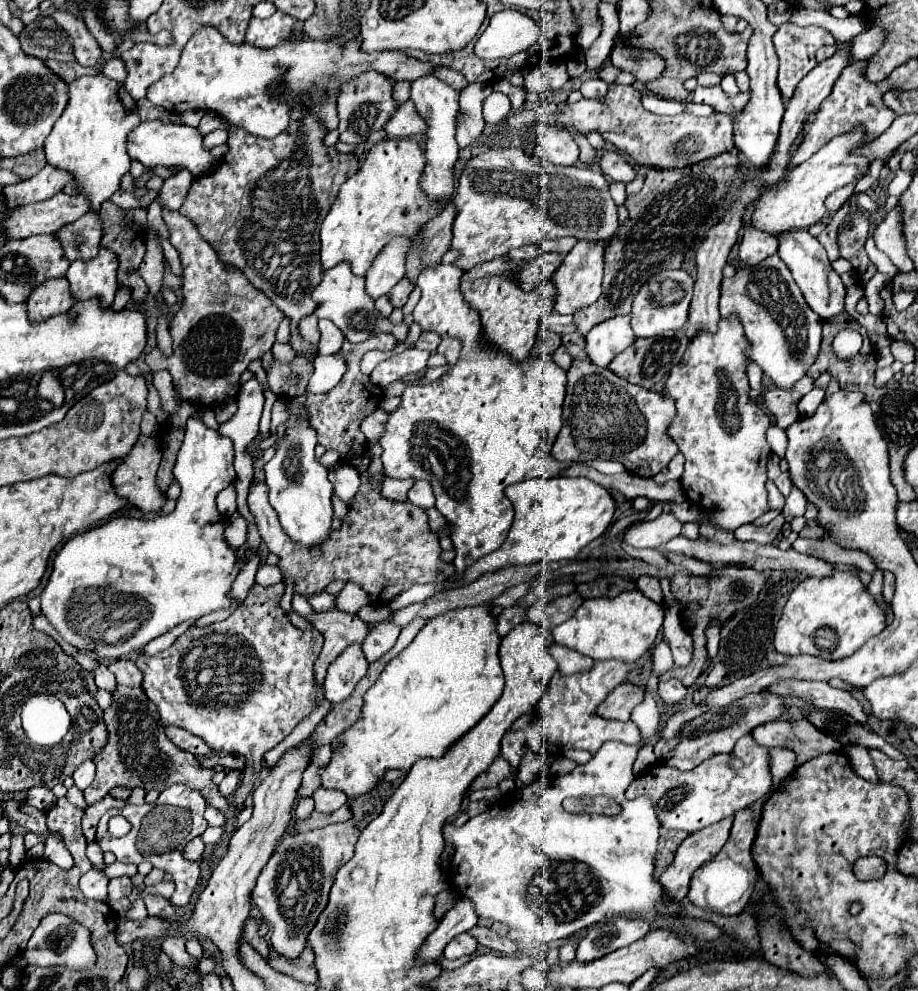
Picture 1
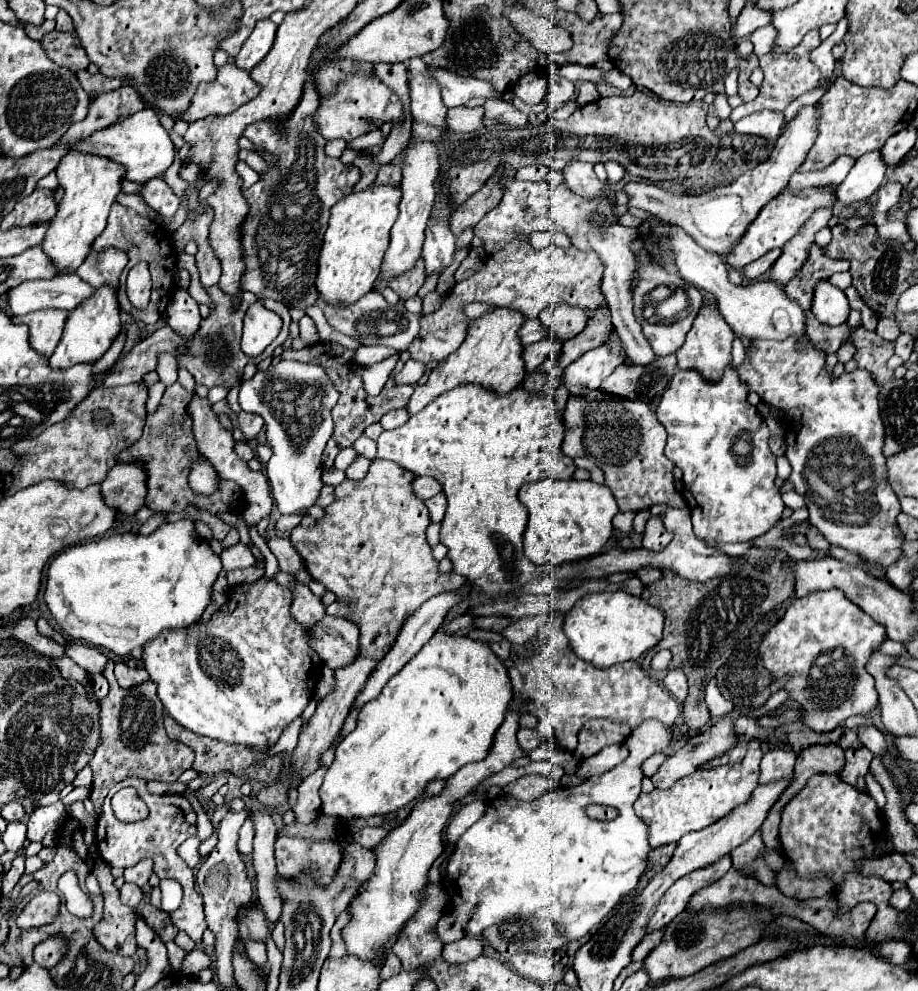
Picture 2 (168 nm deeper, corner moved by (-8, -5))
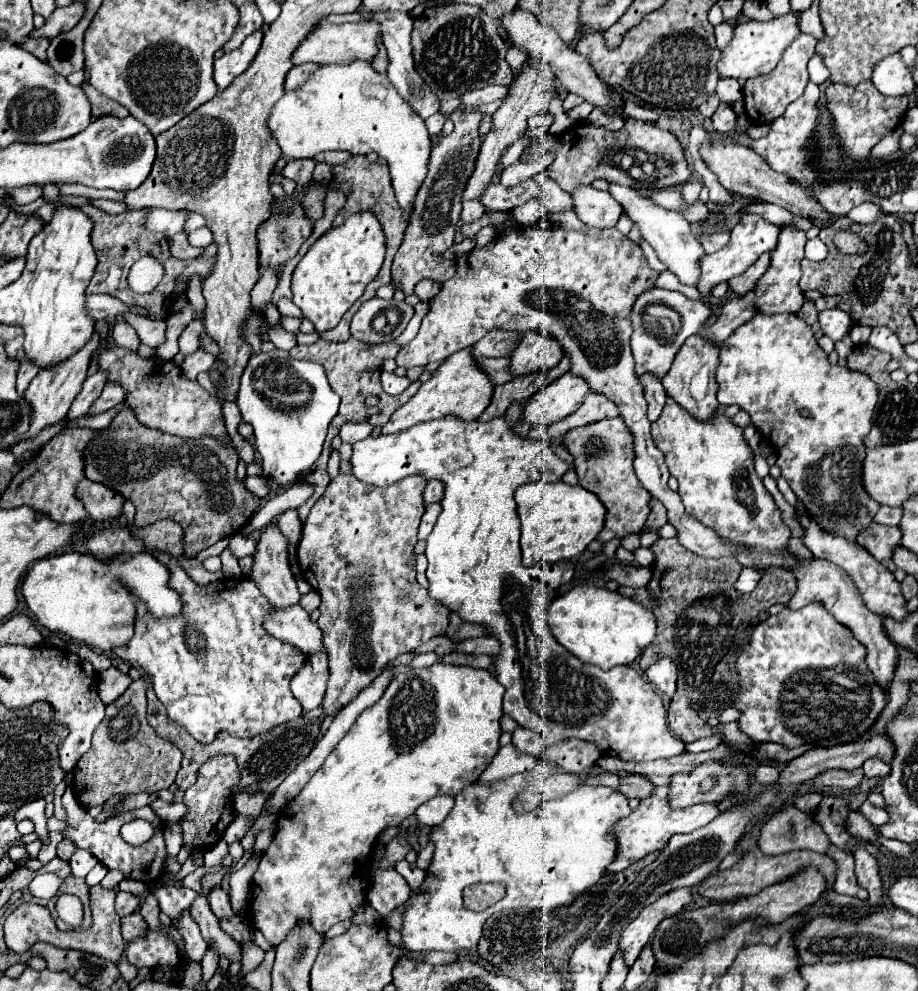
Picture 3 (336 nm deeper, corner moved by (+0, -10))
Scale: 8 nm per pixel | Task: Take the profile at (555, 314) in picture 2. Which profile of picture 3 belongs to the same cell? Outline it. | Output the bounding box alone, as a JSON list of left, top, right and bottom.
[511,332,563,376]

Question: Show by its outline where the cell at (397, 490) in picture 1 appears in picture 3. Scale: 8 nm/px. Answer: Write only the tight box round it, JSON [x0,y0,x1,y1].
[423,480,443,506]

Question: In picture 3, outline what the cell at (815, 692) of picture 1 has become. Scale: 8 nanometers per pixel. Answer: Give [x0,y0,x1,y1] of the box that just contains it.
[863,760,891,778]

